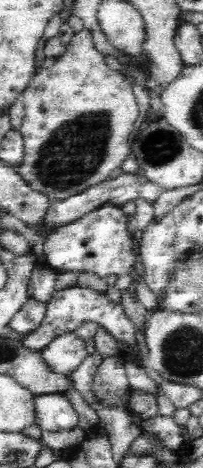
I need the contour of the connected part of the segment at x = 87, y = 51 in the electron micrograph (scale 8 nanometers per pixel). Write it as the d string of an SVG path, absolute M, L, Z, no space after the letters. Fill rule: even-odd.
M83 28L68 44L62 58L50 68L41 67L21 96L24 117L19 128L24 138L24 158L17 173L34 189L48 197L49 204L86 190L110 176L130 152L130 136L138 118L138 104L128 78L111 70L93 44L92 32Z

